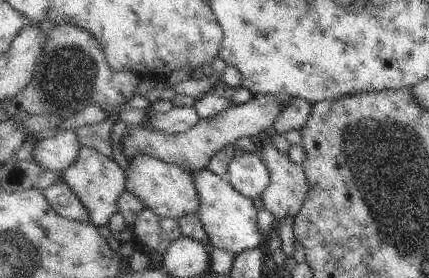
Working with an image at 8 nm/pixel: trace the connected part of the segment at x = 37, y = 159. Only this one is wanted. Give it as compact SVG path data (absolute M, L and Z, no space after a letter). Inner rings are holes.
M76 130L60 132L57 135L37 142L34 147L32 161L44 170L59 176L75 161L80 144Z

